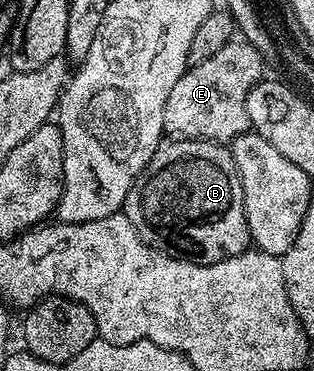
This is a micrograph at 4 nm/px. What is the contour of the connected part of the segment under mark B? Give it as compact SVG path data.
M165 139L147 163L147 167L135 179L127 195L123 212L141 236L142 241L163 249L182 259L202 265L219 263L250 248L247 215L243 207L243 187L239 171L235 167L232 152L216 141L191 141L188 139Z

